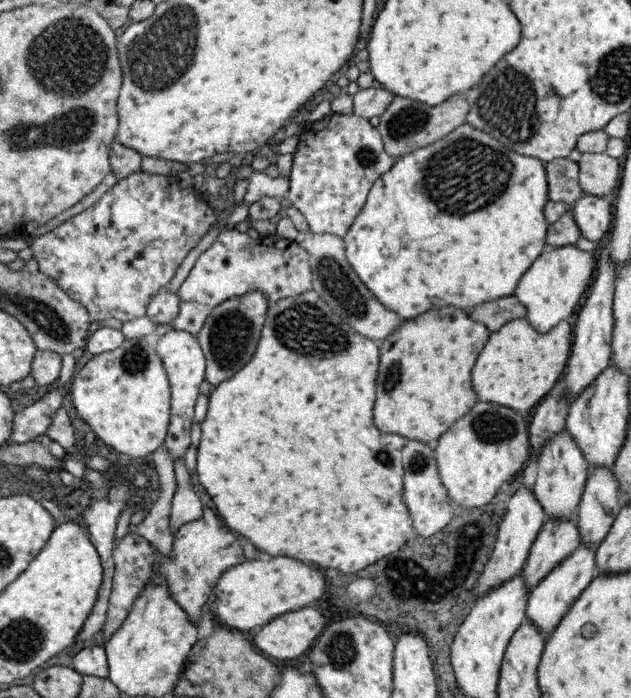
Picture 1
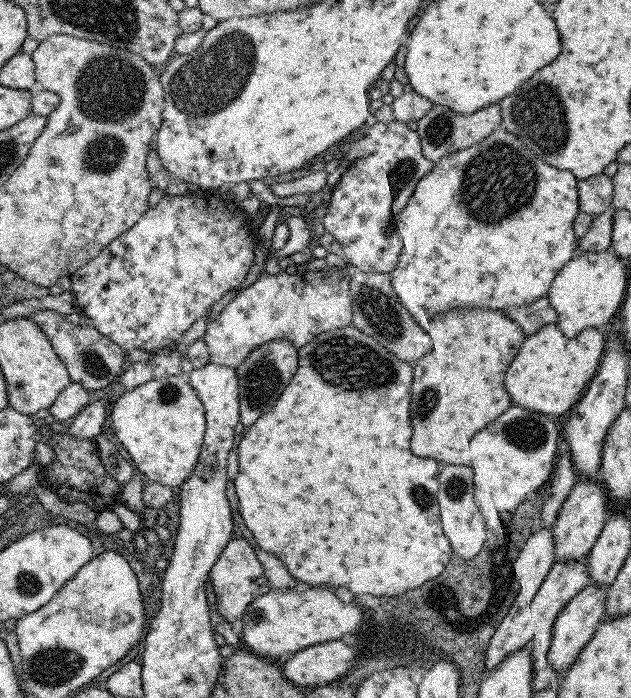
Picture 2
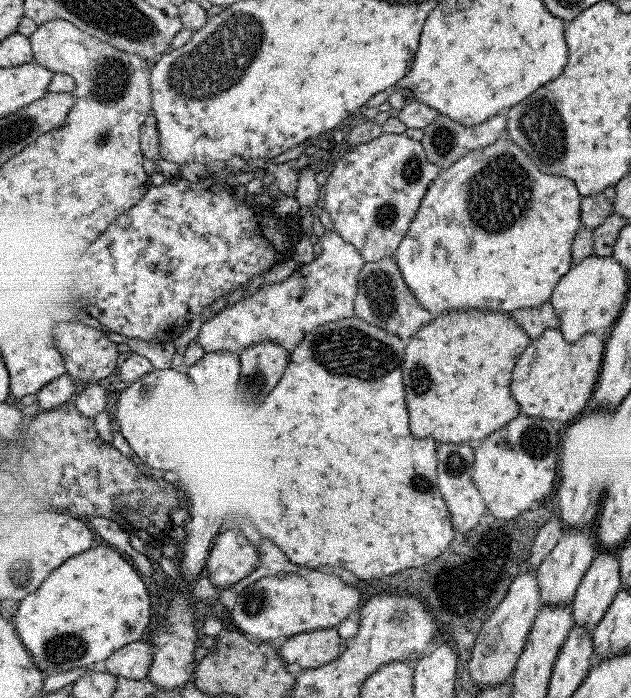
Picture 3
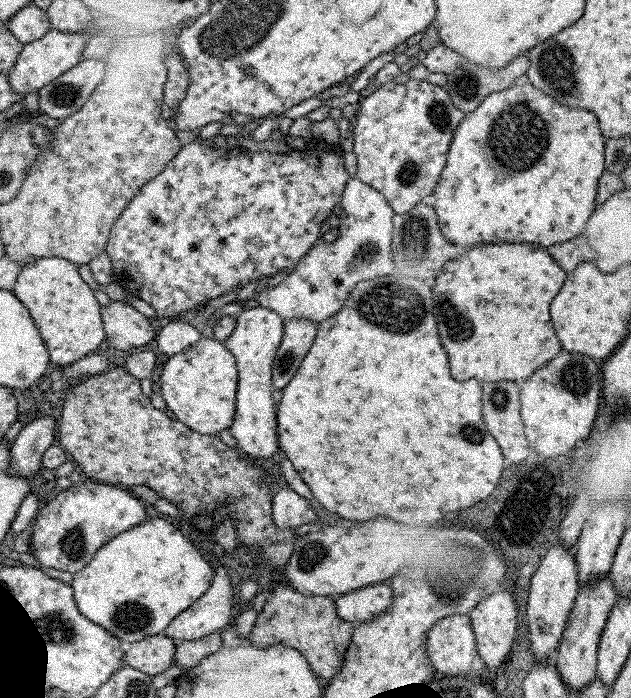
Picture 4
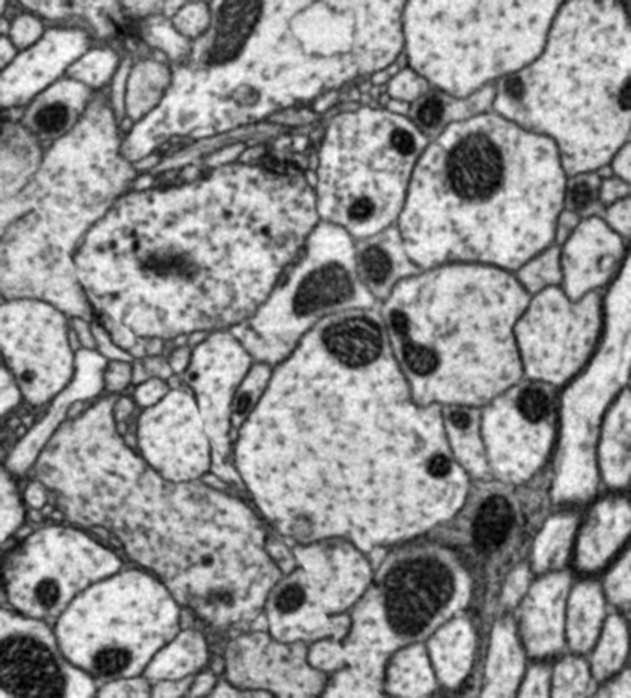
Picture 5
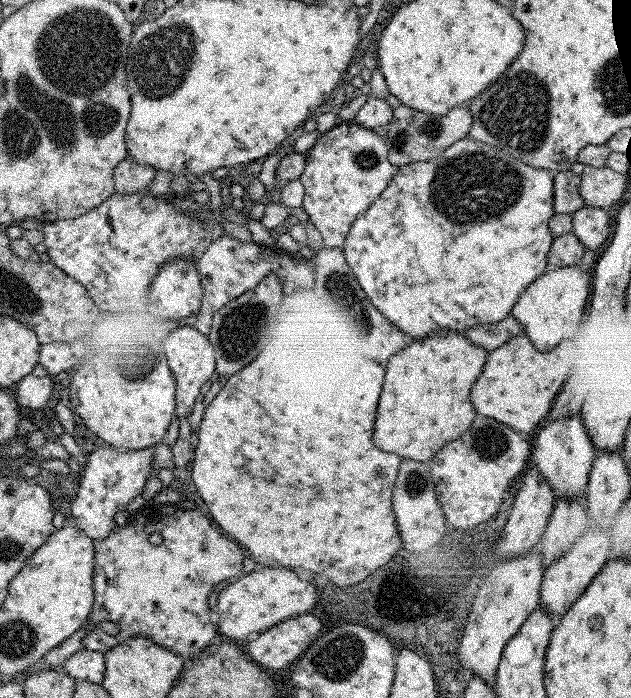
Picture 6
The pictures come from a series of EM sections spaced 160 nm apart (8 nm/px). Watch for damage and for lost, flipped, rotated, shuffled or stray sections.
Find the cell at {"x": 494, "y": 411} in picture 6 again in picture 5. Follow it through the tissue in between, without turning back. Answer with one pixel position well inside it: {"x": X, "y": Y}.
{"x": 555, "y": 338}

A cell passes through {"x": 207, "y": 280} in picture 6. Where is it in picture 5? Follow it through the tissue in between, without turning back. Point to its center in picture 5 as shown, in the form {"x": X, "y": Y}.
{"x": 325, "y": 282}

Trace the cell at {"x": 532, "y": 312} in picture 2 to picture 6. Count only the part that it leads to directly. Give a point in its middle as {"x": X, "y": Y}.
{"x": 491, "y": 338}

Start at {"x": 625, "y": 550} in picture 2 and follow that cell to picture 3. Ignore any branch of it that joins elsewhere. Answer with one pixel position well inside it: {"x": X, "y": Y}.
{"x": 600, "y": 586}

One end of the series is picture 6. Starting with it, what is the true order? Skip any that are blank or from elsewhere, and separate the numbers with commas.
6, 1, 2, 3, 4, 5

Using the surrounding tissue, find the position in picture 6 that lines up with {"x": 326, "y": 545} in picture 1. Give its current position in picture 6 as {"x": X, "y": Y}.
{"x": 325, "y": 551}

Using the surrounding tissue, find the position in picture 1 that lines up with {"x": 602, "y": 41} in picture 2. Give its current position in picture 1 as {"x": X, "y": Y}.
{"x": 566, "y": 29}

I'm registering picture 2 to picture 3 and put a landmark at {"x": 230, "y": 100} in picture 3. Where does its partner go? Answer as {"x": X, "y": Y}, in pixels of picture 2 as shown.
{"x": 233, "y": 113}

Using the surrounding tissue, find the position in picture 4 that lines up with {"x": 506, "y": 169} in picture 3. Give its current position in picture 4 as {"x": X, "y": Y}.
{"x": 530, "y": 112}

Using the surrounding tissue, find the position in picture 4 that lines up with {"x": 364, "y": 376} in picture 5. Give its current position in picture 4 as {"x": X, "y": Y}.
{"x": 402, "y": 345}

